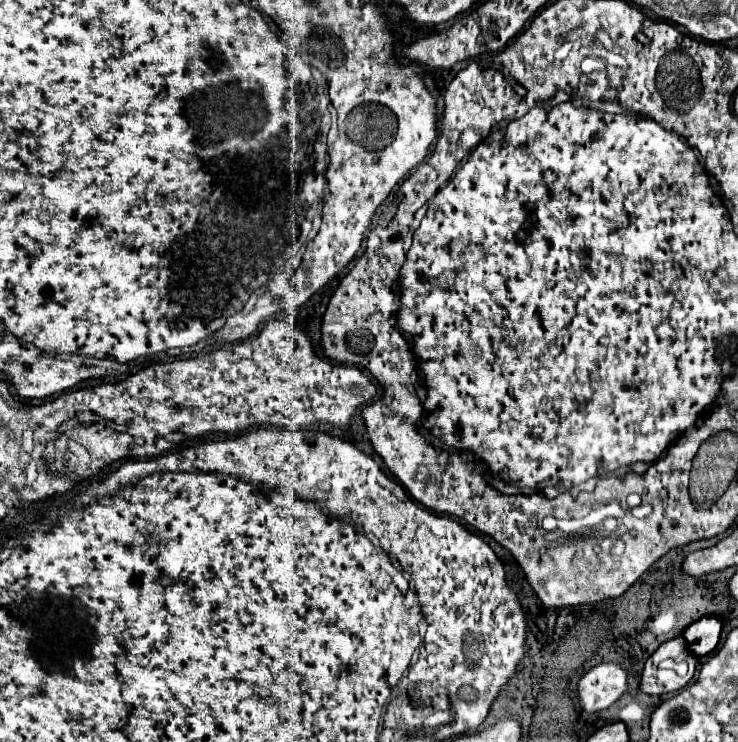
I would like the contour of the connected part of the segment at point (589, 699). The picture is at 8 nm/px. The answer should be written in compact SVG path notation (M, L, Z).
M601 663L585 671L577 683L583 711L595 713L611 707L627 691L627 673L615 663Z

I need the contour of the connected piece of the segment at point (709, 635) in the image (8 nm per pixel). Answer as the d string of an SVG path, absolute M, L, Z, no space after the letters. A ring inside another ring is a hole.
M703 617L697 623L691 623L681 637L687 643L687 649L695 657L707 655L707 649L715 649L717 637L721 633L721 619L719 617Z

